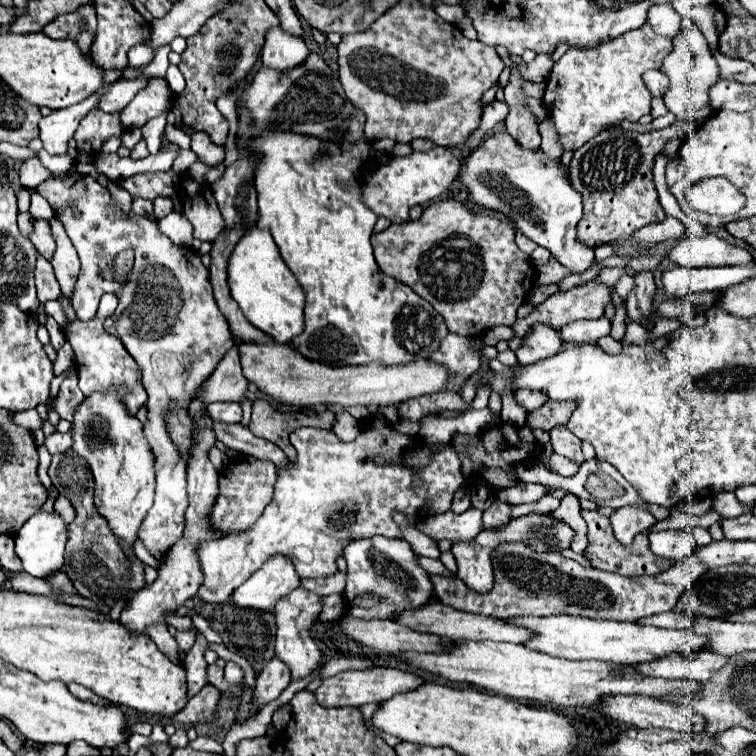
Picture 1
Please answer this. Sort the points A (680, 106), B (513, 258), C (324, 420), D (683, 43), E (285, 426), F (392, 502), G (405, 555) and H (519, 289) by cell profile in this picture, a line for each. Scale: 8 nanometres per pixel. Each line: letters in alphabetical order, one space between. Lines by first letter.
A D
B H
C E
F
G

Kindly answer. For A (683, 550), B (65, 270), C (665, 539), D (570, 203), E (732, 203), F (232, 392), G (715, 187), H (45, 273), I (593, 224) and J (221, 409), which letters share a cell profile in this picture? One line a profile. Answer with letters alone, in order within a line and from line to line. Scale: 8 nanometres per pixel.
A C
B
D
E G
F
H
I
J

